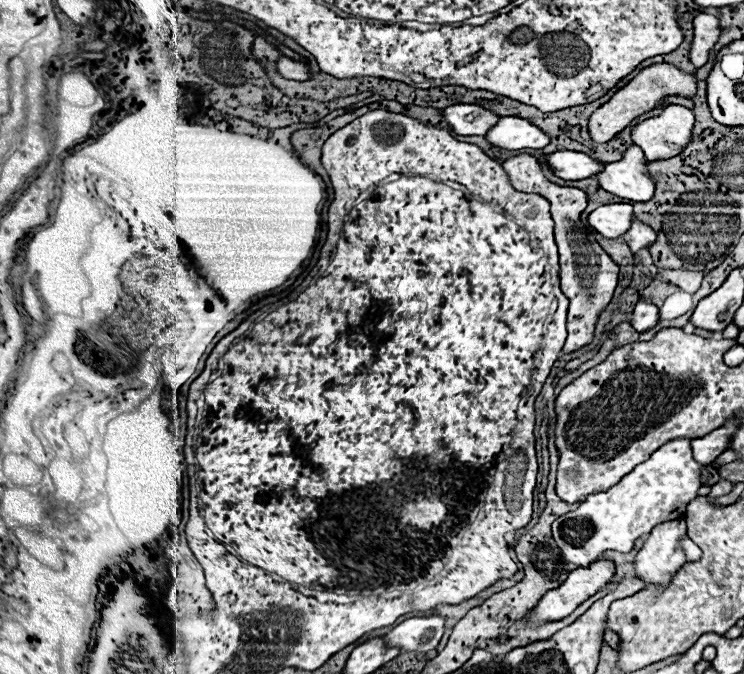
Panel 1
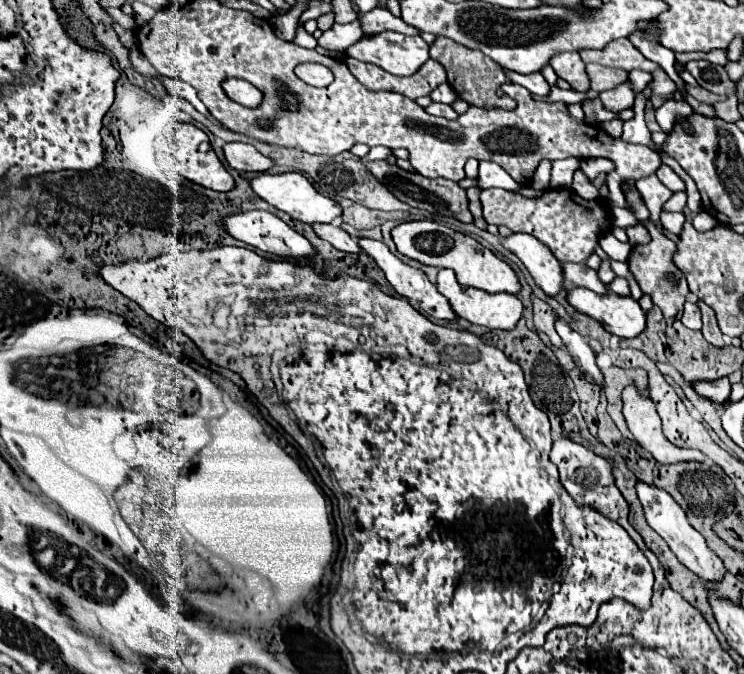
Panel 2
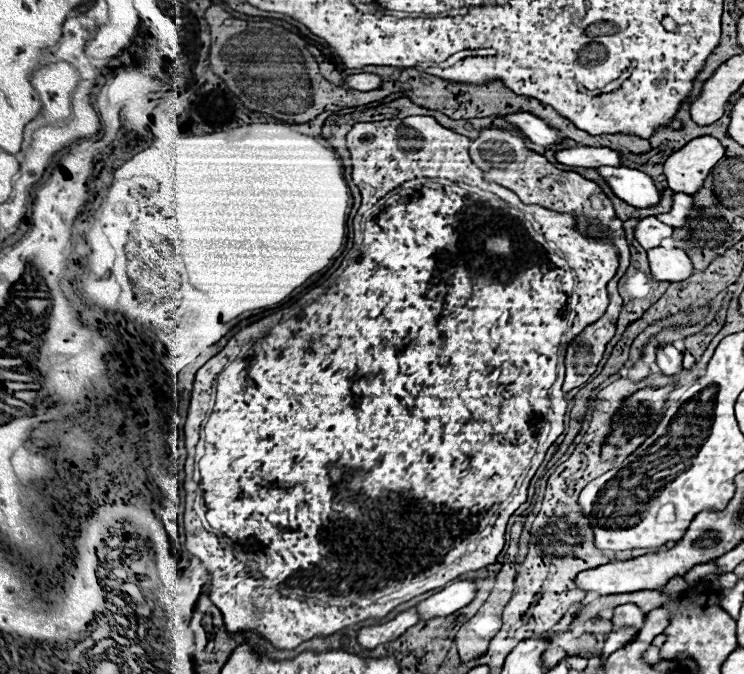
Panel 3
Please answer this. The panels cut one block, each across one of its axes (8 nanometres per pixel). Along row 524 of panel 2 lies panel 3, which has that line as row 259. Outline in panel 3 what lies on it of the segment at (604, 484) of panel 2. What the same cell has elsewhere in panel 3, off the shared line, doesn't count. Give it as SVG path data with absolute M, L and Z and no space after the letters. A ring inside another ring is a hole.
M486 128L470 144L470 156L472 156L472 162L484 170L486 180L494 180L514 190L524 204L538 204L554 212L576 212L576 214L584 214L586 218L602 220L602 224L608 228L608 234L612 234L612 240L620 248L622 264L626 264L626 260L630 258L630 246L626 240L626 232L622 228L622 220L616 216L614 204L602 192L602 188L596 182L586 180L576 172L558 170L544 156L528 150L524 144L524 134L508 132L502 128ZM490 152L498 152L498 154L490 154ZM500 152L506 152L506 154L500 154Z

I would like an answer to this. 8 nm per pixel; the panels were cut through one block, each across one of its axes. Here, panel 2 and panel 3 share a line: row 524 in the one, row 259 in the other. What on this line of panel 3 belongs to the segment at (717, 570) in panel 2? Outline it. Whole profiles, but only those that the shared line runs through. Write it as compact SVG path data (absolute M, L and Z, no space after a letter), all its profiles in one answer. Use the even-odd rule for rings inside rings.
M660 246L656 250L648 250L648 260L650 260L652 276L656 280L682 282L696 272L690 256L680 248L662 248Z

